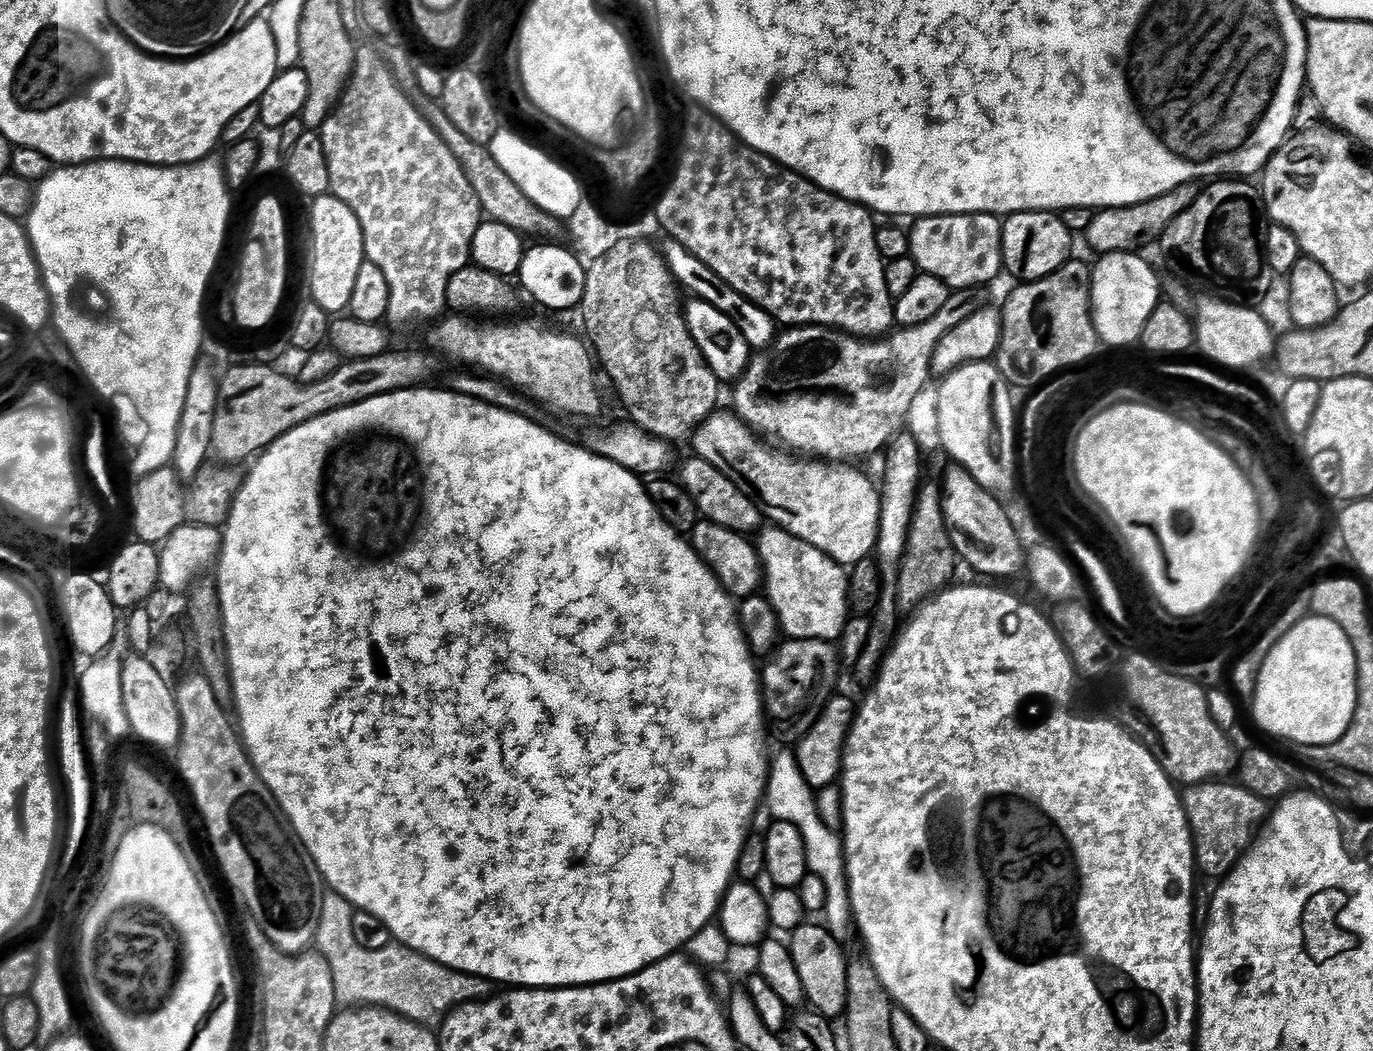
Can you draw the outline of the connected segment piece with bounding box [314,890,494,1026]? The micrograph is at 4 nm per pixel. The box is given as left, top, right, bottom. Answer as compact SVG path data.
M331 890L325 891L320 925L316 931L314 944L315 947L320 947L319 955L324 956L330 966L336 998L341 1005L387 1008L390 1012L396 1012L399 1016L413 1020L415 1024L428 1026L433 1023L431 1020L439 1021L459 1004L469 1004L471 1000L482 1000L493 995L493 981L483 980L481 976L448 968L436 960L431 960L423 952L415 952L412 948L406 948L399 942L388 944L382 950L363 948L358 938L354 938L353 915L354 909L346 898L342 898L337 892Z

